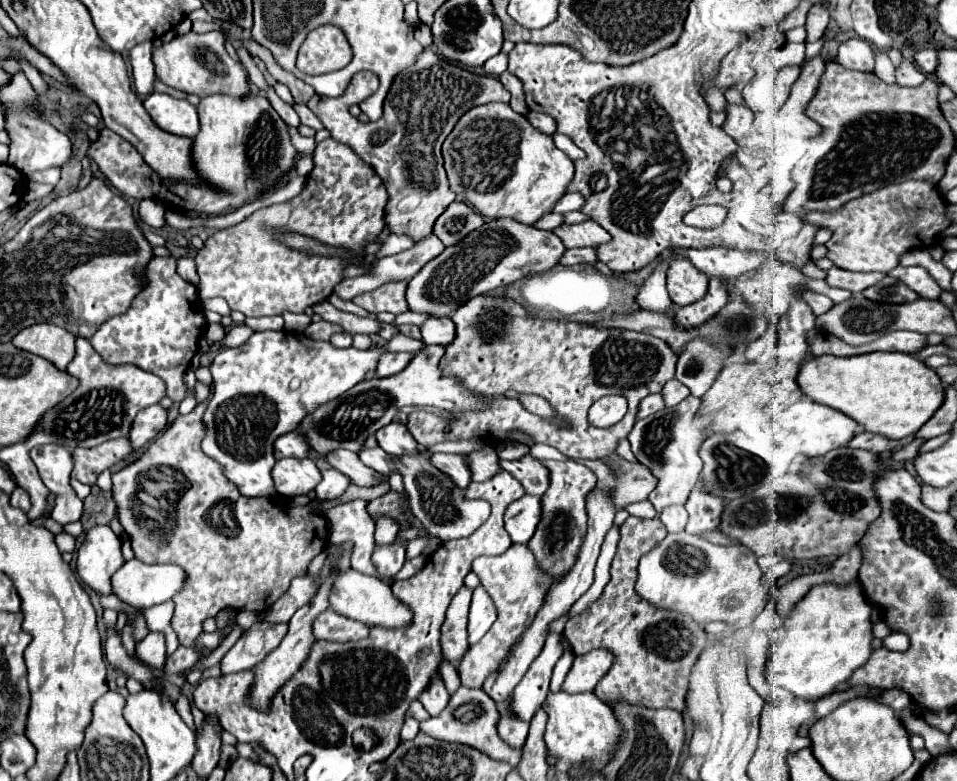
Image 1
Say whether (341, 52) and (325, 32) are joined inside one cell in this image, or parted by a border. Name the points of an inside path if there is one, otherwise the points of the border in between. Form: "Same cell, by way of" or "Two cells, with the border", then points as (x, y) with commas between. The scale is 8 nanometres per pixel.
Same cell, by way of (338, 53)

